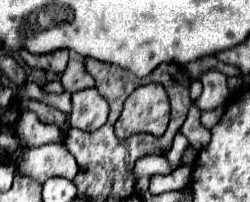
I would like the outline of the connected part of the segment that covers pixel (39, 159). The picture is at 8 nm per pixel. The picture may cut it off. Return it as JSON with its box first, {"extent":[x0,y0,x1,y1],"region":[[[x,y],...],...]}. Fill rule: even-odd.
{"extent":[16,143,80,183],"region":[[[62,143],[22,147],[20,163],[16,169],[20,171],[20,177],[30,177],[38,183],[44,183],[50,177],[74,179],[80,171],[76,159],[72,159]]]}

